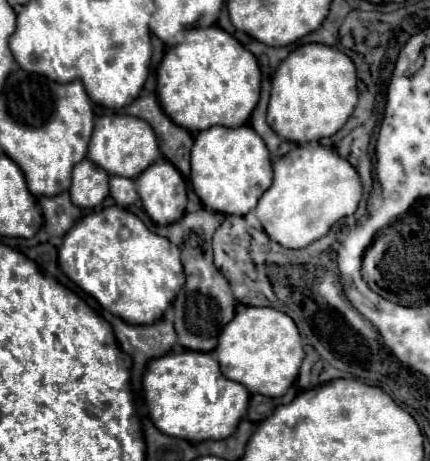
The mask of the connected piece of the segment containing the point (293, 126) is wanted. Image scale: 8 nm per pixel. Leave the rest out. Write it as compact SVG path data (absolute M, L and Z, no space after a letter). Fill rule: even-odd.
M318 43L300 45L280 63L274 73L268 103L268 125L276 135L294 143L332 137L342 129L356 107L356 82L356 67L342 51Z

